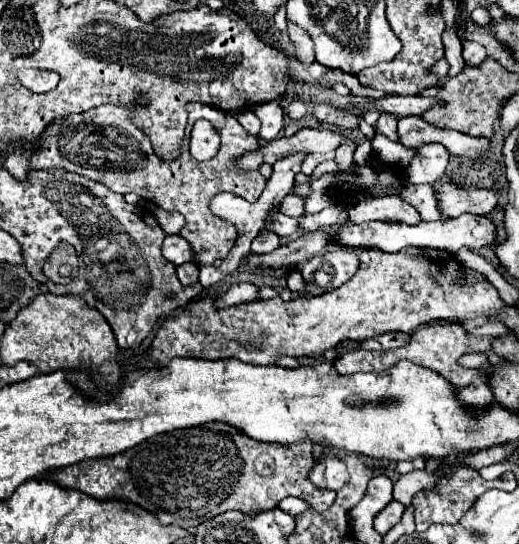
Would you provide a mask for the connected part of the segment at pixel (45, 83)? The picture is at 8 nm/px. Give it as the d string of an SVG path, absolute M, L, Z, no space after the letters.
M18 69L16 77L20 79L20 83L24 87L28 87L34 93L44 93L50 91L58 85L60 75L58 73L50 73L50 71L40 71L40 69Z

